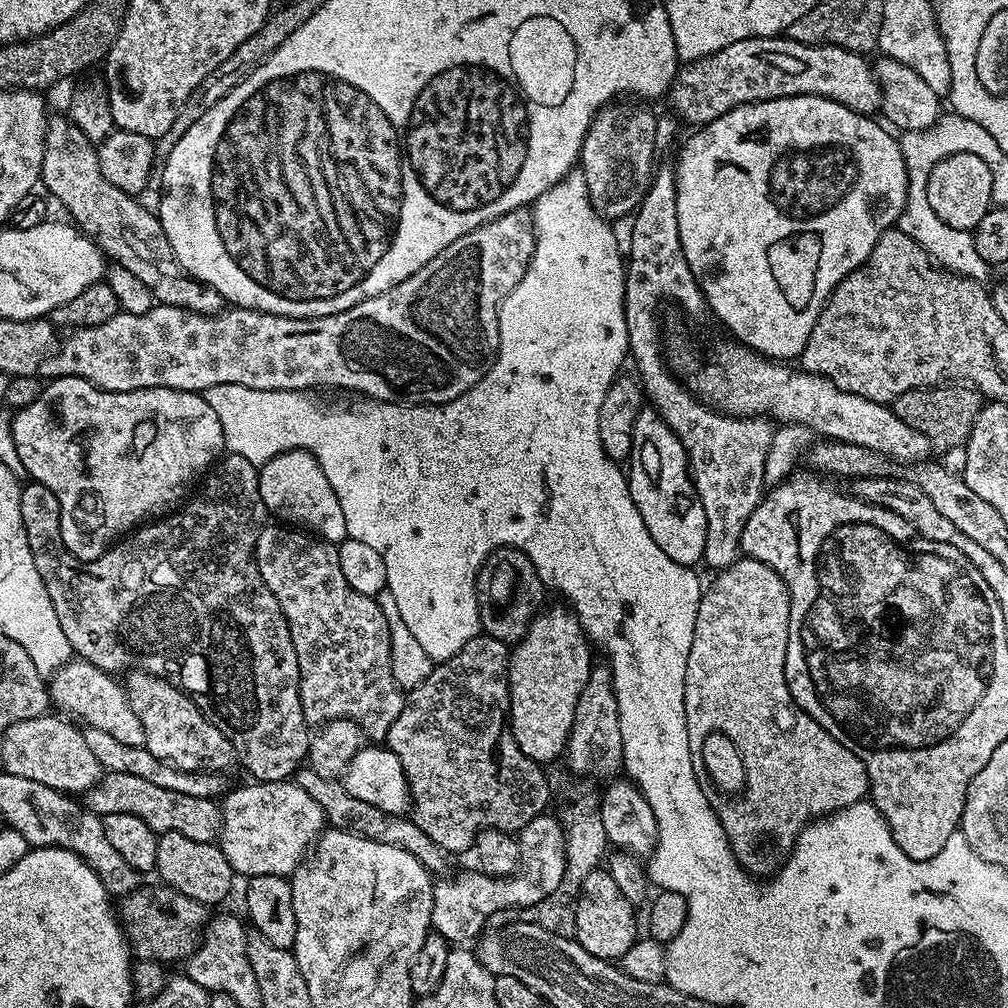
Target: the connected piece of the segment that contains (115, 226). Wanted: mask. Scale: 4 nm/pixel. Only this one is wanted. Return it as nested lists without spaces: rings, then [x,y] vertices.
[[[53,115],[48,121],[46,138],[44,139],[44,157],[40,178],[43,187],[48,187],[47,195],[53,201],[64,196],[63,188],[68,188],[76,179],[85,180],[88,184],[98,184],[92,192],[96,200],[100,200],[100,216],[93,220],[79,221],[78,227],[86,236],[91,236],[96,247],[104,253],[109,261],[117,260],[123,271],[134,274],[144,282],[156,304],[178,306],[182,310],[197,312],[199,316],[216,316],[225,311],[226,301],[214,286],[201,284],[199,280],[189,276],[178,262],[174,250],[170,246],[170,238],[166,238],[166,230],[162,230],[162,222],[155,211],[152,212],[144,204],[139,204],[137,197],[126,190],[118,190],[118,186],[110,186],[103,180],[100,153],[97,145],[67,115]]]

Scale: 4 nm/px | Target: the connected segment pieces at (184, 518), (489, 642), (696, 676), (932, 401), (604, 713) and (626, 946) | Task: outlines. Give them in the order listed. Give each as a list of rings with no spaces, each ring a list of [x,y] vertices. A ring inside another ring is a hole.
[[[228,454],[207,473],[204,482],[200,496],[190,498],[178,511],[166,517],[137,527],[97,560],[81,562],[66,550],[60,533],[58,498],[54,498],[46,486],[28,482],[21,487],[18,502],[22,509],[22,530],[26,530],[26,542],[30,542],[30,554],[34,554],[34,566],[38,574],[42,574],[50,602],[54,602],[54,614],[58,614],[58,623],[62,625],[62,634],[66,634],[66,642],[70,642],[73,653],[79,659],[93,664],[98,670],[124,674],[146,664],[152,666],[152,662],[144,658],[150,654],[150,642],[154,652],[156,634],[192,632],[192,636],[186,636],[192,640],[198,632],[206,632],[200,636],[212,640],[234,640],[234,676],[238,674],[234,680],[248,674],[256,678],[256,688],[250,688],[250,700],[246,700],[248,704],[242,700],[240,710],[234,700],[234,718],[226,718],[228,724],[222,726],[222,722],[214,722],[213,726],[222,730],[224,737],[231,742],[239,767],[249,767],[248,772],[252,775],[249,777],[253,781],[286,780],[295,777],[305,763],[310,726],[304,721],[298,654],[294,654],[287,618],[276,596],[259,576],[253,559],[260,530],[266,524],[260,473],[257,465],[246,458]]]
[[[487,634],[475,636],[470,642],[466,642],[466,646],[462,646],[462,650],[458,650],[458,654],[454,654],[454,658],[439,661],[426,678],[426,682],[422,682],[407,693],[402,714],[398,714],[398,718],[394,718],[394,726],[388,728],[386,746],[395,754],[398,762],[402,762],[402,770],[408,779],[408,793],[412,795],[410,819],[418,826],[418,830],[422,830],[426,834],[426,838],[434,838],[434,842],[438,842],[438,846],[449,854],[467,853],[476,843],[476,835],[487,828],[497,828],[503,832],[519,834],[533,818],[545,815],[547,809],[544,808],[548,804],[548,780],[544,777],[545,769],[535,760],[526,758],[526,754],[522,754],[518,742],[514,742],[508,707],[509,659],[509,645],[504,644],[501,640],[495,640],[493,636]]]
[[[738,558],[729,568],[715,573],[716,581],[703,589],[698,606],[698,618],[694,626],[694,642],[690,646],[690,658],[686,662],[686,682],[684,683],[684,705],[686,706],[686,730],[692,741],[692,761],[694,774],[702,782],[702,766],[698,752],[704,734],[710,730],[718,732],[722,728],[734,738],[734,748],[744,754],[742,766],[746,776],[746,786],[750,780],[748,804],[740,804],[740,812],[731,816],[724,812],[718,818],[726,830],[726,838],[744,871],[758,878],[758,870],[766,870],[766,860],[750,858],[754,850],[752,838],[762,832],[778,834],[784,844],[787,856],[792,852],[796,839],[806,825],[813,820],[830,816],[839,808],[850,806],[869,795],[866,766],[842,742],[838,742],[814,718],[810,718],[792,700],[788,683],[784,677],[788,627],[790,626],[790,593],[782,578],[769,566],[757,560]],[[788,748],[793,748],[798,757],[788,761]]]
[[[933,386],[906,390],[906,394],[891,401],[890,407],[898,414],[898,418],[902,418],[902,422],[906,422],[906,426],[921,432],[933,449],[960,450],[967,445],[974,422],[985,403],[985,397],[972,386]]]
[[[597,663],[586,678],[586,686],[574,710],[572,733],[568,736],[566,761],[580,776],[608,776],[621,771],[624,763],[624,739],[618,714],[618,698],[614,692],[612,669],[607,663]]]
[[[597,870],[586,874],[586,882],[582,882],[580,894],[576,898],[574,939],[580,943],[582,950],[594,954],[594,958],[619,962],[622,954],[626,954],[626,950],[630,950],[630,946],[634,946],[638,939],[636,912],[637,909],[628,901],[626,894],[622,894],[610,873]]]

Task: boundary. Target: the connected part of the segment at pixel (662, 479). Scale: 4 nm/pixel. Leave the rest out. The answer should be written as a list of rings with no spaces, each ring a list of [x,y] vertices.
[[[645,406],[638,414],[634,424],[632,447],[634,449],[630,457],[632,472],[630,468],[627,473],[628,489],[634,498],[634,506],[638,506],[638,510],[642,514],[642,522],[646,522],[646,526],[650,530],[650,538],[654,538],[654,542],[658,542],[658,546],[662,546],[664,553],[670,558],[674,558],[674,562],[689,566],[696,566],[696,563],[699,565],[704,559],[704,543],[706,542],[704,511],[698,502],[696,483],[693,482],[688,471],[688,455],[682,442],[678,442],[674,430],[666,424],[654,407]]]

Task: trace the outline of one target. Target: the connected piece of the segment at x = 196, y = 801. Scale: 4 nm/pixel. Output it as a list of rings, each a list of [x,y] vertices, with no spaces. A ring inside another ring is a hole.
[[[110,772],[101,775],[95,786],[83,793],[82,803],[101,818],[110,814],[134,814],[134,818],[142,818],[142,822],[146,822],[146,826],[150,826],[157,834],[177,832],[186,834],[186,838],[194,838],[194,842],[207,844],[213,843],[220,835],[221,805],[215,799],[190,798],[190,794],[178,794],[174,790],[154,786],[154,782],[146,782],[146,778],[134,778],[134,774]]]

